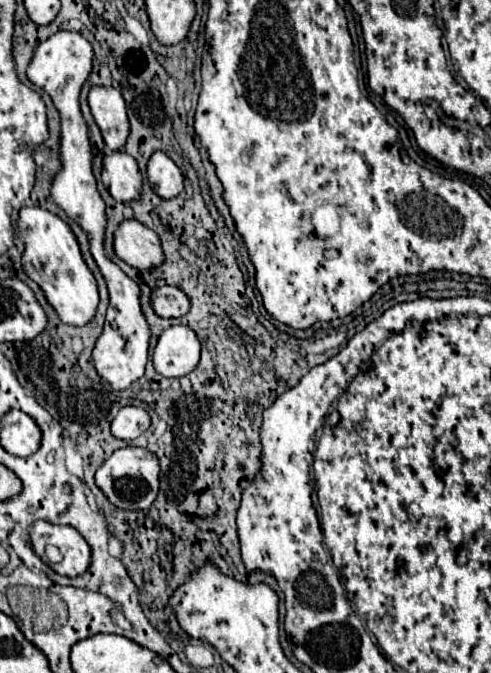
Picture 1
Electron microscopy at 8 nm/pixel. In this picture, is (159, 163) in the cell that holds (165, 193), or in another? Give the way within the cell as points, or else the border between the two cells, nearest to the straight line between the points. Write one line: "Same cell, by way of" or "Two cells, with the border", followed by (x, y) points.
Same cell, by way of (166, 173)

